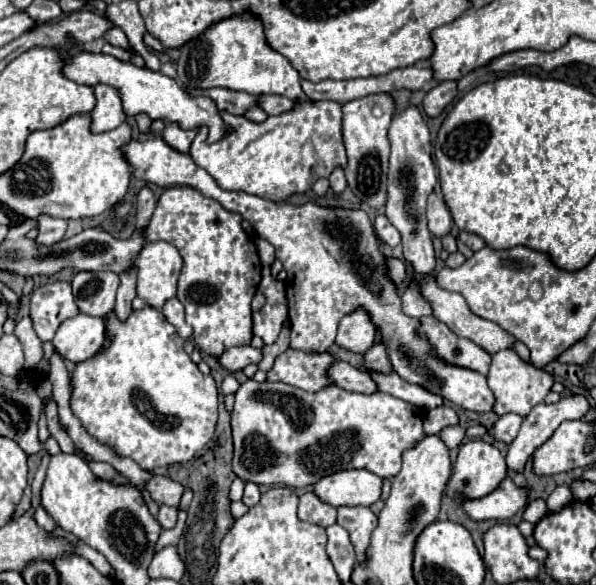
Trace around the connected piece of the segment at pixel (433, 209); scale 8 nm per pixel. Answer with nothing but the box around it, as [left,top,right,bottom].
[428,193,452,237]

